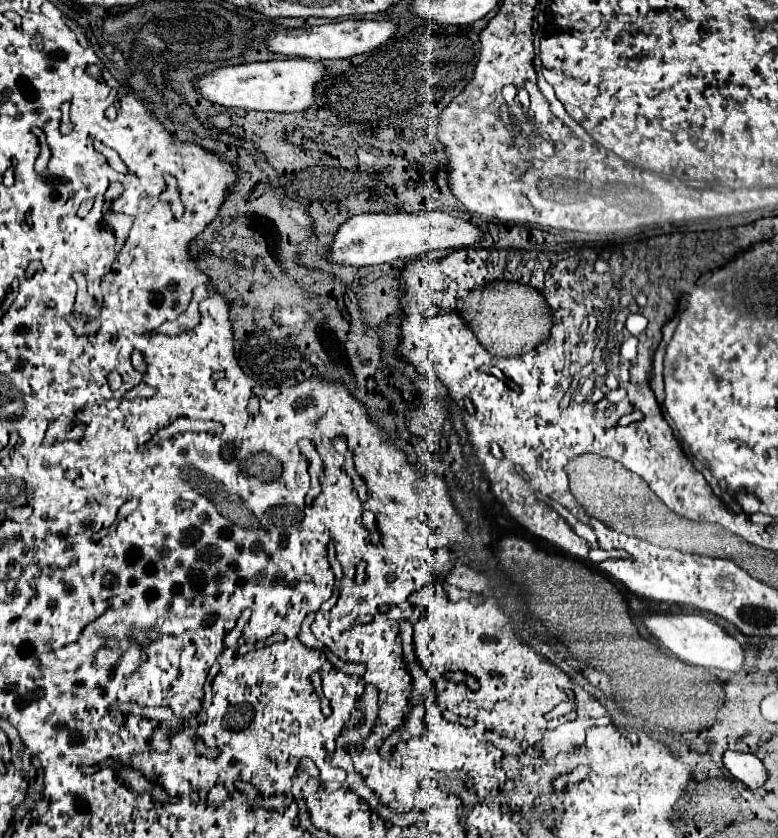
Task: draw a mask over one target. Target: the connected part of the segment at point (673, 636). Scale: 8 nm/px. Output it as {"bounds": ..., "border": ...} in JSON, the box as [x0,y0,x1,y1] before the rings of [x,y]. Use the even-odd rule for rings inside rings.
{"bounds":[644,614,744,674],"border":[[[650,614],[644,618],[644,624],[658,638],[658,642],[682,662],[702,668],[720,668],[732,674],[740,672],[744,666],[742,646],[722,626],[700,614]]]}

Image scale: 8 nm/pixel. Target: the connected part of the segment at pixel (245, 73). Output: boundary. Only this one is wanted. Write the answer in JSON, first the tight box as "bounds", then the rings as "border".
{"bounds":[196,58,326,112],"border":[[[286,58],[256,64],[238,64],[220,68],[196,82],[198,92],[220,106],[226,108],[248,108],[266,112],[304,112],[312,108],[316,100],[314,88],[320,82],[320,74],[326,74],[324,66],[310,58]]]}

